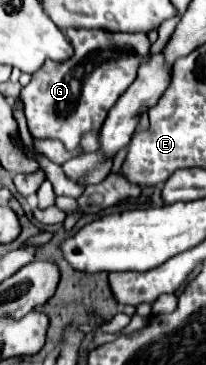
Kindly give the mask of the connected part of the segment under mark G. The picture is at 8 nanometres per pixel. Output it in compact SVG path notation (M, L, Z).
M69 27L67 37L75 49L73 57L67 63L45 63L43 71L37 71L31 83L21 89L21 101L25 107L29 133L35 139L59 139L67 151L75 151L79 149L83 133L99 131L109 109L135 81L137 67L149 57L149 39L147 35L107 33L103 29L83 29L83 27Z

